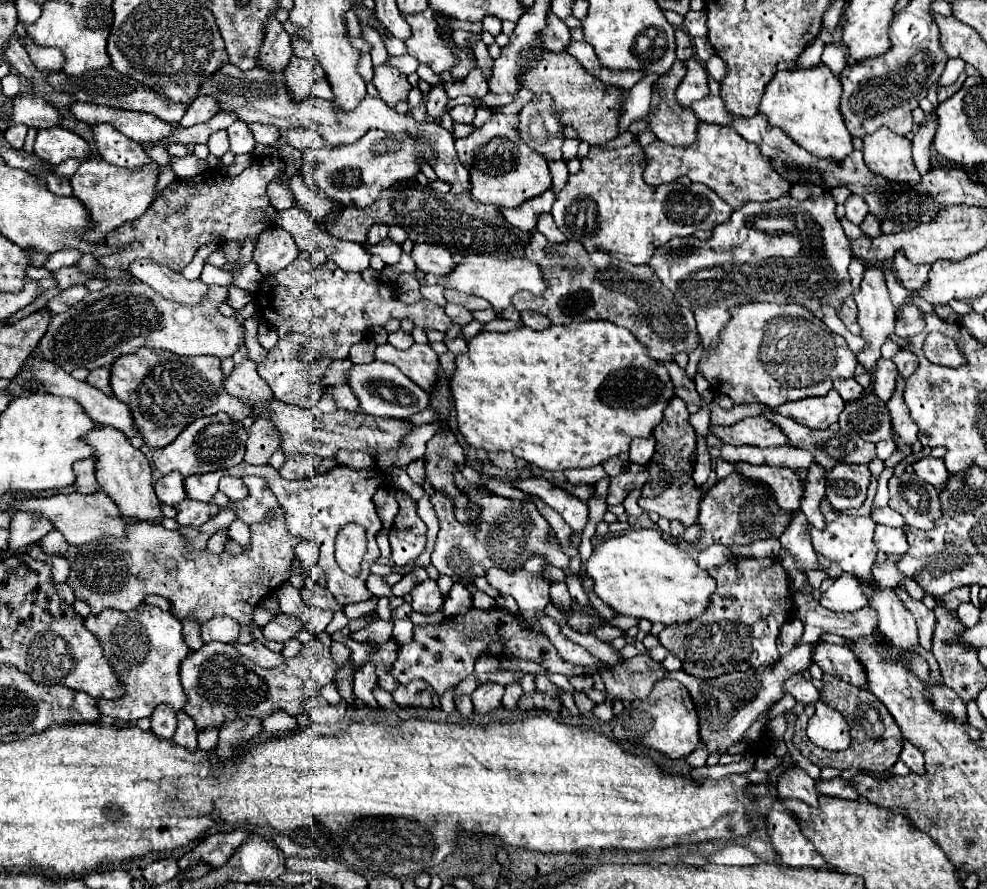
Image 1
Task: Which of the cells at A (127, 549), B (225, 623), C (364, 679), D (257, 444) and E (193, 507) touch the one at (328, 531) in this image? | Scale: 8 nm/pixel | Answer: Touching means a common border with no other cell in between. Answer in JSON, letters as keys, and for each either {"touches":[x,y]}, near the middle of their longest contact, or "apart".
{"A":{"touches":[287,528]},"B":"apart","C":"apart","D":{"touches":[253,464]},"E":{"touches":[199,501]}}

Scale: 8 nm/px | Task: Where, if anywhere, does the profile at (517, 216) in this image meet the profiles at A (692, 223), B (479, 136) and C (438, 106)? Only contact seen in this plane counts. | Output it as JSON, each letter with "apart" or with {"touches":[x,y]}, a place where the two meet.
{"A":{"touches":[552,204]},"B":{"touches":[525,200]},"C":"apart"}

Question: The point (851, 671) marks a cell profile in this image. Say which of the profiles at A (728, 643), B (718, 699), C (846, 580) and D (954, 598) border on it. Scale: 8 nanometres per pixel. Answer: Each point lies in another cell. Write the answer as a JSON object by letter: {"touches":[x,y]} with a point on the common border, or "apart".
{"A":"apart","B":{"touches":[813,653]},"C":"apart","D":"apart"}

